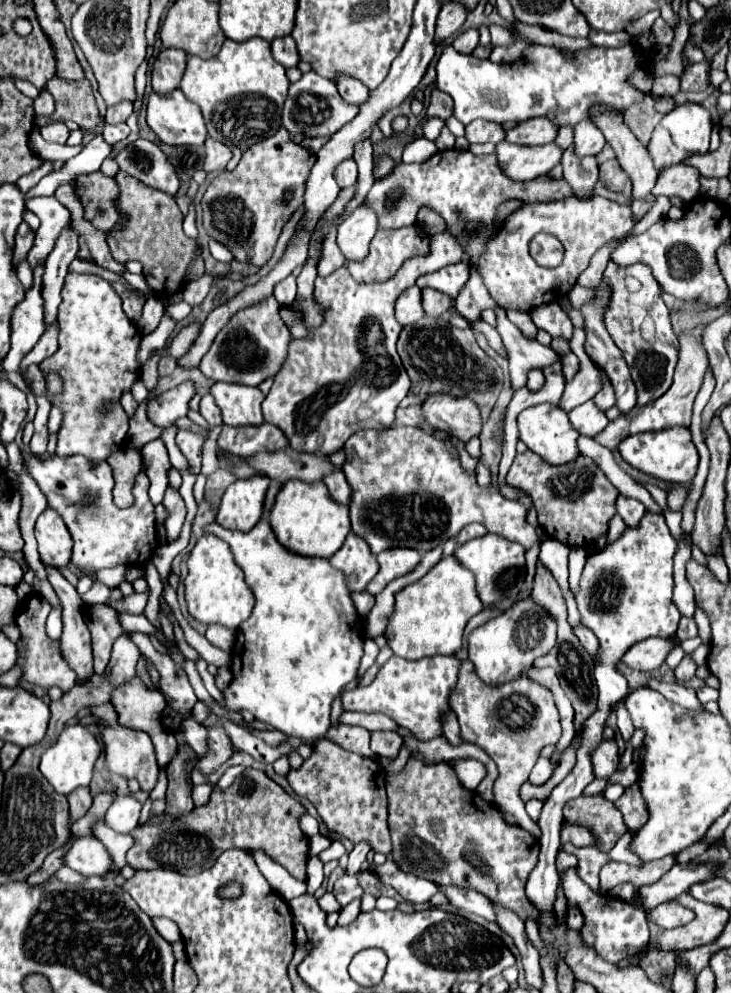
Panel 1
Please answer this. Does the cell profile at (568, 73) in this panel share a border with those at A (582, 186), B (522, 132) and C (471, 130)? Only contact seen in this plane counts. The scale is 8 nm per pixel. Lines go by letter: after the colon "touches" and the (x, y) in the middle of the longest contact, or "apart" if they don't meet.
A: apart
B: touches (541, 117)
C: touches (484, 119)

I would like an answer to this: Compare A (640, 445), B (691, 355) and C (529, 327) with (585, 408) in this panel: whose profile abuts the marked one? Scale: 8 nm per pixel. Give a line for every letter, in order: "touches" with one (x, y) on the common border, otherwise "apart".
A: apart
B: touches (601, 430)
C: apart

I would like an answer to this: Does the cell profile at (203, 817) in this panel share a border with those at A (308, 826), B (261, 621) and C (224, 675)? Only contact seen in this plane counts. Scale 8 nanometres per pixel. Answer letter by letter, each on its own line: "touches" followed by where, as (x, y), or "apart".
A: touches (300, 827)
B: apart
C: apart

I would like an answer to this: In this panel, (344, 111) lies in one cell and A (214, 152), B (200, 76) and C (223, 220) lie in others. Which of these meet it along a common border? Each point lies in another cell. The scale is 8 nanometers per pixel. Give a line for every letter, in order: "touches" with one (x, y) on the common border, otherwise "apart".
A: apart
B: touches (284, 103)
C: touches (287, 130)

